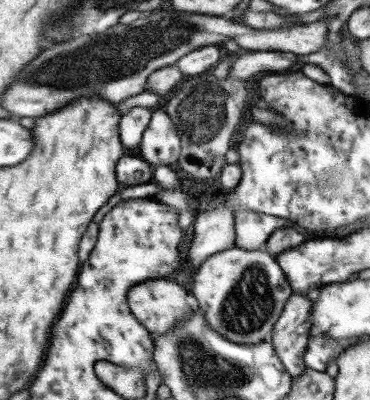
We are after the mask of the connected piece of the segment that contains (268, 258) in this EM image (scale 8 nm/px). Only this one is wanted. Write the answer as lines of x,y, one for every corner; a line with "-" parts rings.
235,246
204,262
196,274
192,296
206,314
207,322
212,322
212,330
220,330
220,334
238,344
272,342
275,324
294,293
276,259
266,249
246,250

